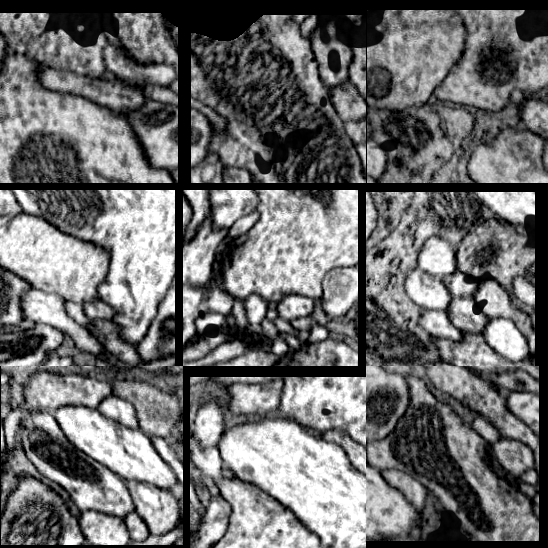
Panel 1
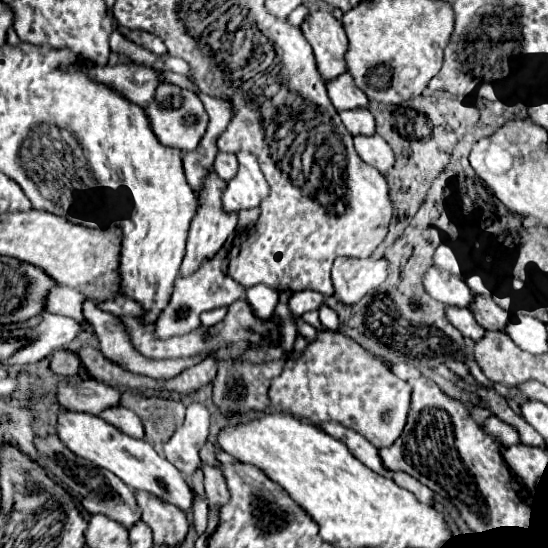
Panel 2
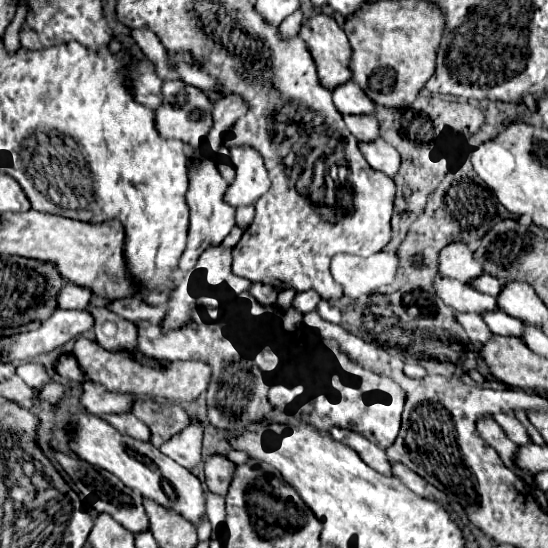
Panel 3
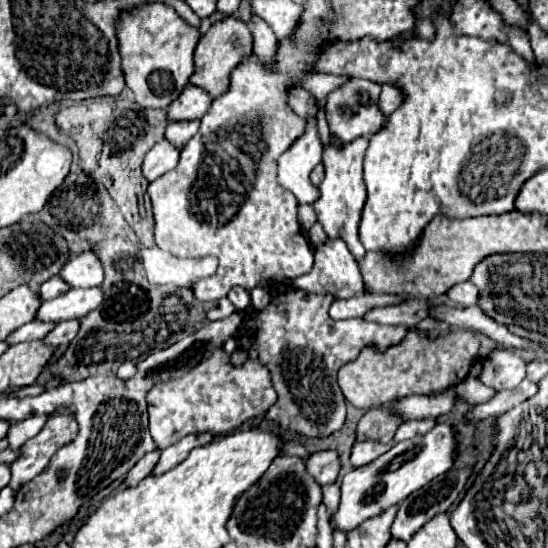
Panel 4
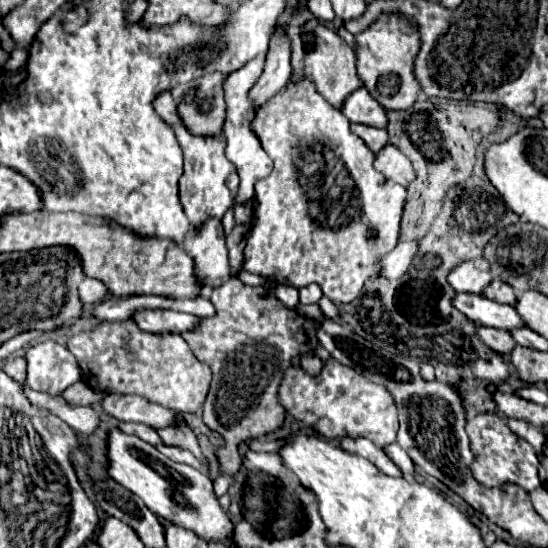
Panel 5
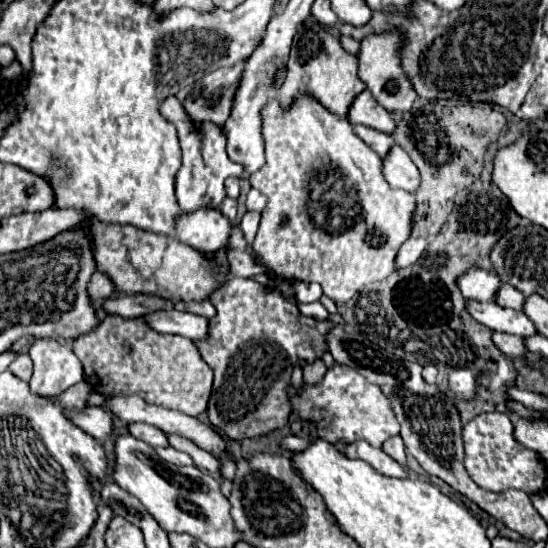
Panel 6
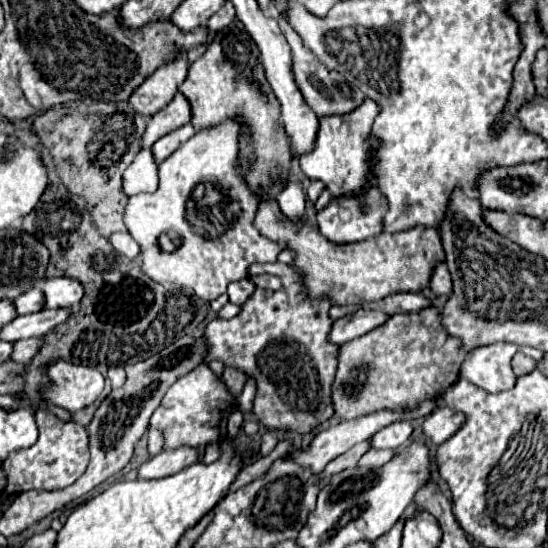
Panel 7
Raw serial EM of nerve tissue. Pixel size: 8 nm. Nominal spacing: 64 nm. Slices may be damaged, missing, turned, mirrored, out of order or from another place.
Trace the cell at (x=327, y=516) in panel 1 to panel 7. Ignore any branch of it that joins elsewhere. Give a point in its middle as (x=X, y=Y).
(x=127, y=537)

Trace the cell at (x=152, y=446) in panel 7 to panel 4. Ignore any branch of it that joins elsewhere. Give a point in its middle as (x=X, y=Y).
(x=145, y=466)

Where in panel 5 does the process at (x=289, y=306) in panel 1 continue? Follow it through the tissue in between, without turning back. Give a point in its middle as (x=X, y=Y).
(x=310, y=294)

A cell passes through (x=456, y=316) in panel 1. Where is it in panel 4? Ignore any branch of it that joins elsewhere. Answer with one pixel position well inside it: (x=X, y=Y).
(x=34, y=331)

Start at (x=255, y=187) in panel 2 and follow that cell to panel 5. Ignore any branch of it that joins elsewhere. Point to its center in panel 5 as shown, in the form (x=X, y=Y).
(x=243, y=149)

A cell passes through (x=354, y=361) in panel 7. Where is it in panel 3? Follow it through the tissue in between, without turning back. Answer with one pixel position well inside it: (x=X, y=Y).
(x=180, y=382)

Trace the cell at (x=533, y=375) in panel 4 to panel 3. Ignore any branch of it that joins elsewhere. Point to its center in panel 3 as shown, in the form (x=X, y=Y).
(x=1, y=371)

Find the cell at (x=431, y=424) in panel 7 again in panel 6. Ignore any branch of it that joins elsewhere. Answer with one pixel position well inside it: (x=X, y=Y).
(x=96, y=423)

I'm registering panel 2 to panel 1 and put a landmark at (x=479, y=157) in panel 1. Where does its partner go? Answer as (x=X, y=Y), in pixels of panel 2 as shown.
(x=478, y=147)

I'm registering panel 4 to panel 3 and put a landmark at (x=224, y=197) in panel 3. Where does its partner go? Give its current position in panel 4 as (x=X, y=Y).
(x=323, y=197)

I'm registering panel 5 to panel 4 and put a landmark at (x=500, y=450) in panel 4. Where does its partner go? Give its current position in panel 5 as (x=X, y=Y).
(x=47, y=450)

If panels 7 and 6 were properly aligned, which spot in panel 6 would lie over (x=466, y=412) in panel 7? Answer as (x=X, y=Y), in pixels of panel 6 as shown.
(x=81, y=412)

